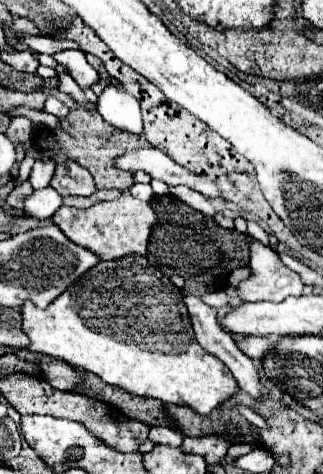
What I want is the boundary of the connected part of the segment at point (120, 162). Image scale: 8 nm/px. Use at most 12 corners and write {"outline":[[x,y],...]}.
{"outline":[[153,146],[125,152],[113,160],[129,172],[143,170],[169,186],[185,186],[207,198],[219,190],[189,174]]}

